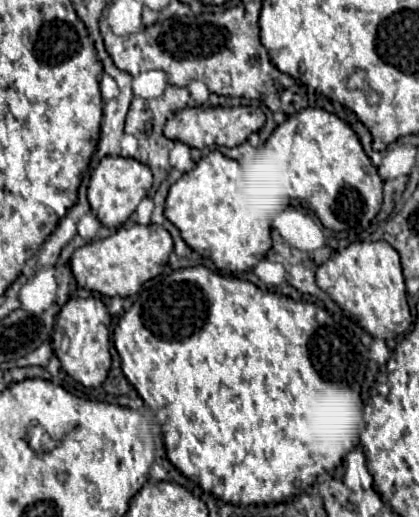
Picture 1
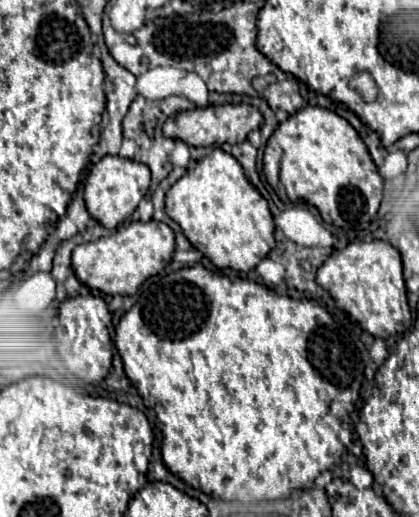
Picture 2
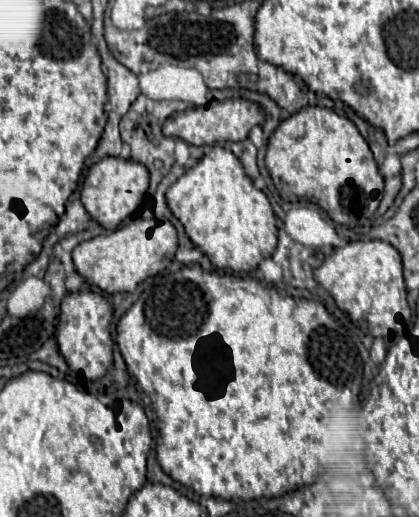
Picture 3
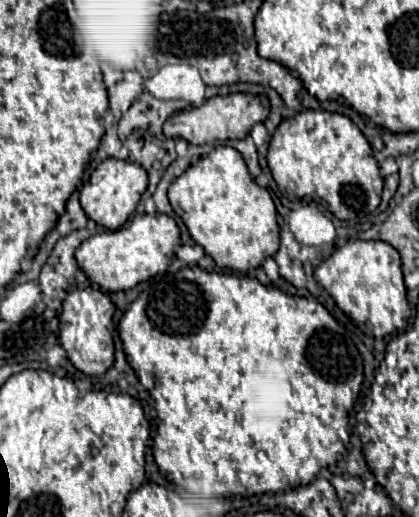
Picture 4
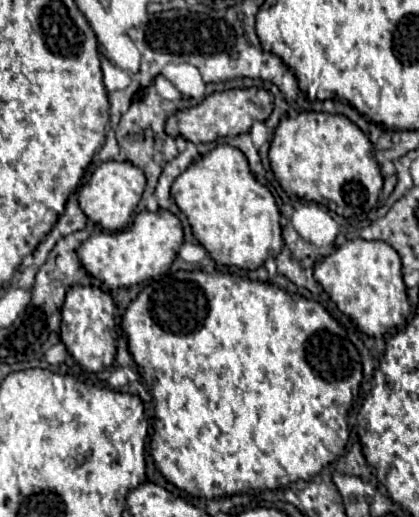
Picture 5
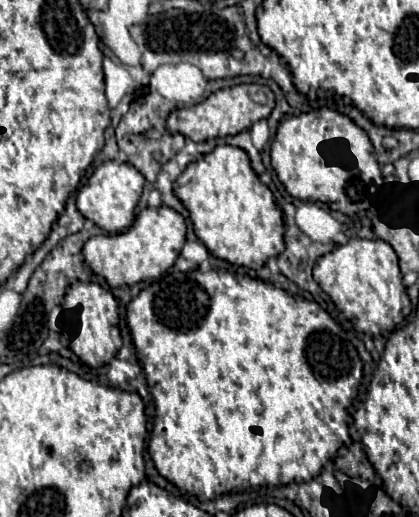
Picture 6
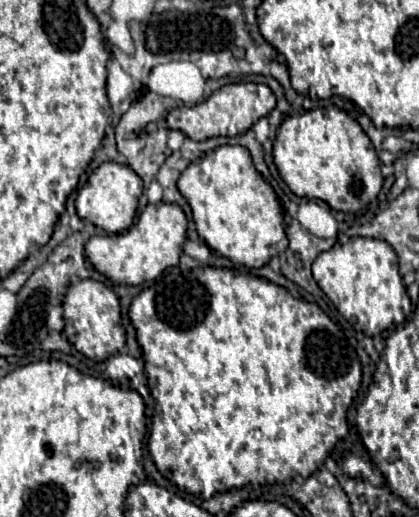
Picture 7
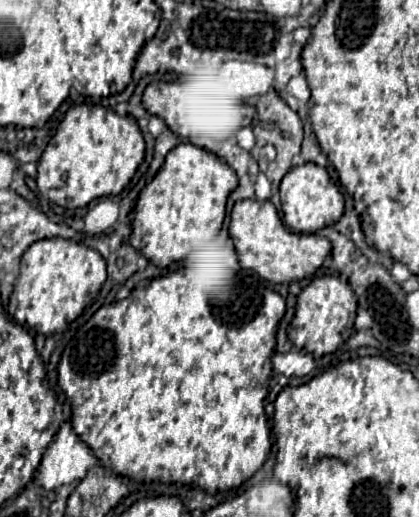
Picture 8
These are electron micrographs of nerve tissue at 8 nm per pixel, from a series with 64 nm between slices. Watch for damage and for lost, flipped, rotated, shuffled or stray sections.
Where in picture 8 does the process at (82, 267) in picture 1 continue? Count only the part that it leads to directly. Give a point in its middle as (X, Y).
(263, 245)

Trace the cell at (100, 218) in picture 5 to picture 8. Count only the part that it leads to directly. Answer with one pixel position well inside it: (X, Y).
(310, 201)

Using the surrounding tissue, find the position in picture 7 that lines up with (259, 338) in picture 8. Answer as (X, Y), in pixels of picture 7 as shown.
(159, 338)

